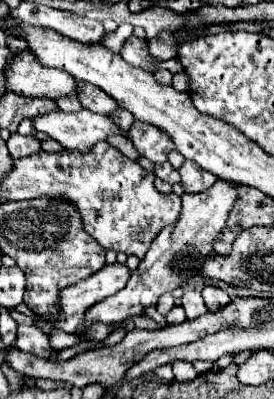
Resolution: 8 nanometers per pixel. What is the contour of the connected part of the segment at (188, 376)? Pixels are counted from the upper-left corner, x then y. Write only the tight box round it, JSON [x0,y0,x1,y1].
[172,362,198,380]

